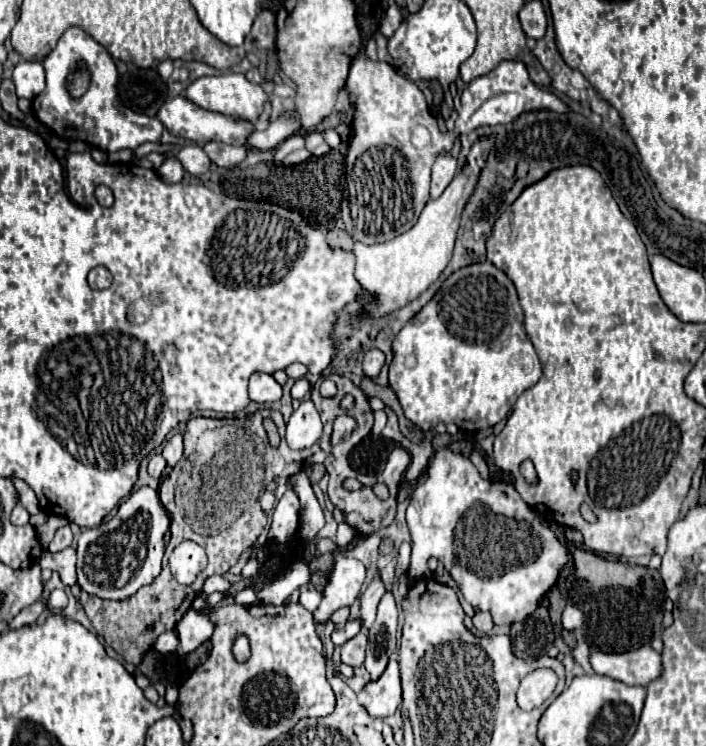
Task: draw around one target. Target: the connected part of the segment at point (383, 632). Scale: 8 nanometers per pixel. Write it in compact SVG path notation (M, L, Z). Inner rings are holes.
M391 593L381 599L377 619L369 629L369 645L365 657L365 669L371 681L377 681L387 667L389 657L395 653L395 631L397 631L397 605Z

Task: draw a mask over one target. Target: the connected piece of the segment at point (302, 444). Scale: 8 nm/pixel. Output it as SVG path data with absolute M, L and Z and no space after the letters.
M305 399L301 401L299 409L293 411L289 423L287 423L287 445L295 451L311 447L323 431L323 423L319 419L319 413L315 405Z

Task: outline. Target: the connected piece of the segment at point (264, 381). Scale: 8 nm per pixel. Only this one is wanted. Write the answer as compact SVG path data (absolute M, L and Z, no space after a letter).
M253 373L249 379L249 399L255 403L275 403L281 399L281 385L267 373Z

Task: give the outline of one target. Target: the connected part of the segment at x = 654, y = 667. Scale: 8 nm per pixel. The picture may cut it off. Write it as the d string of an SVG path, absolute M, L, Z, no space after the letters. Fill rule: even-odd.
M643 645L627 653L601 653L593 649L591 667L595 673L627 685L647 685L663 673L661 655L651 645Z

